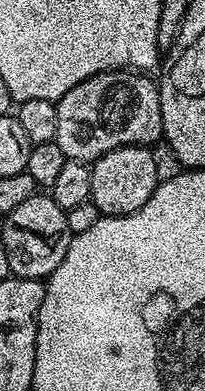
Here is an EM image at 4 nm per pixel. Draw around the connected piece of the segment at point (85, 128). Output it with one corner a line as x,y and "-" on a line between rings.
119,70
117,72
101,72
92,78
88,78
84,82
80,82
80,86
72,86
72,90
68,90
68,94
64,94
56,102
58,105
58,113
56,114
56,138
54,143
60,146
60,150
66,155
67,160
81,160
83,162
93,162
99,160
104,154
108,154
117,148
124,146
132,146
133,144
141,144
143,146
154,146
162,140
162,119
160,118
160,94
158,93
158,85
149,75
143,74
137,70

